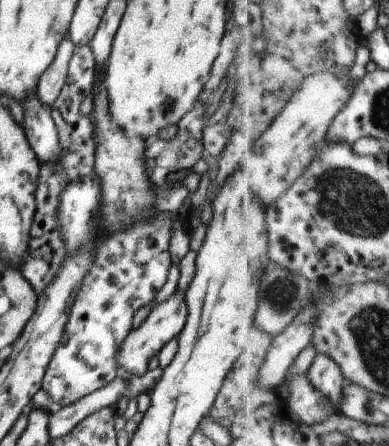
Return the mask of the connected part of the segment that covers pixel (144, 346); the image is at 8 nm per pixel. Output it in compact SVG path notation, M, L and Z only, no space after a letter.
M175 292L171 298L153 308L137 328L132 328L129 331L129 334L119 345L116 354L116 363L121 374L129 372L131 376L143 376L148 371L149 360L155 358L170 340L178 338L188 315L187 305L183 298L184 294L176 294Z

